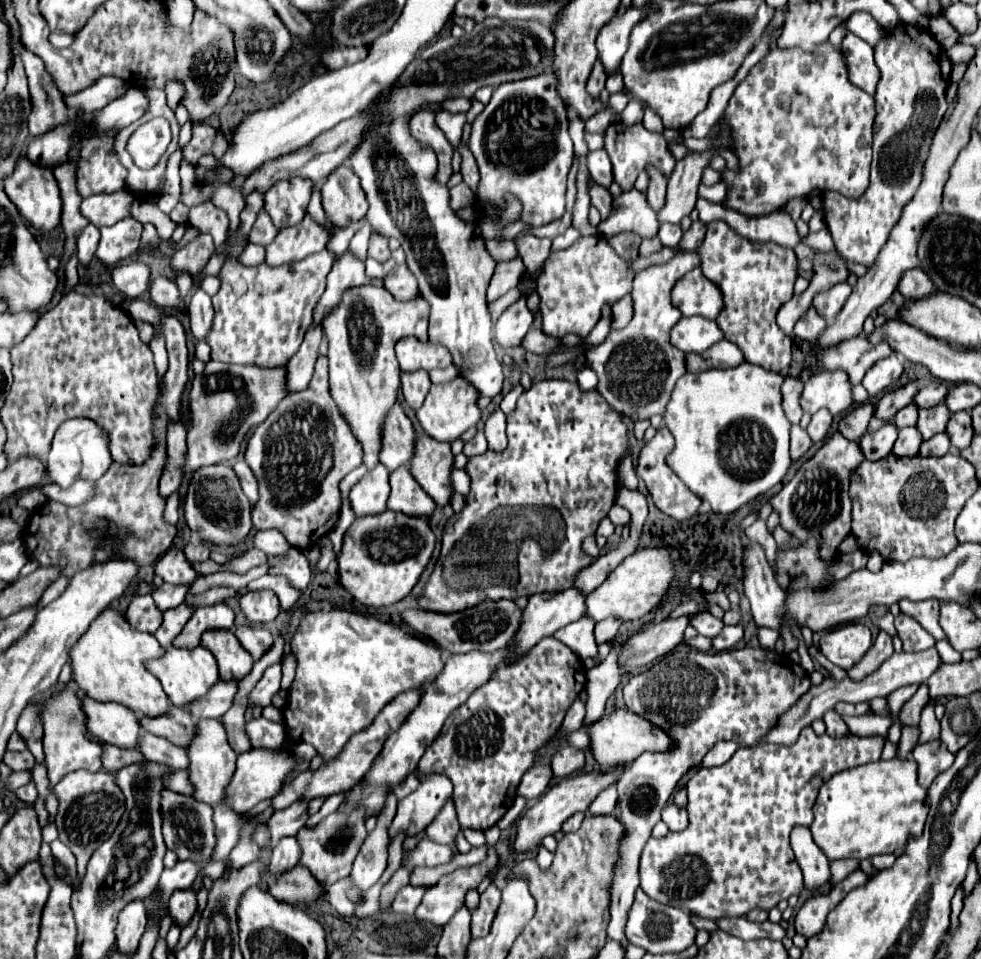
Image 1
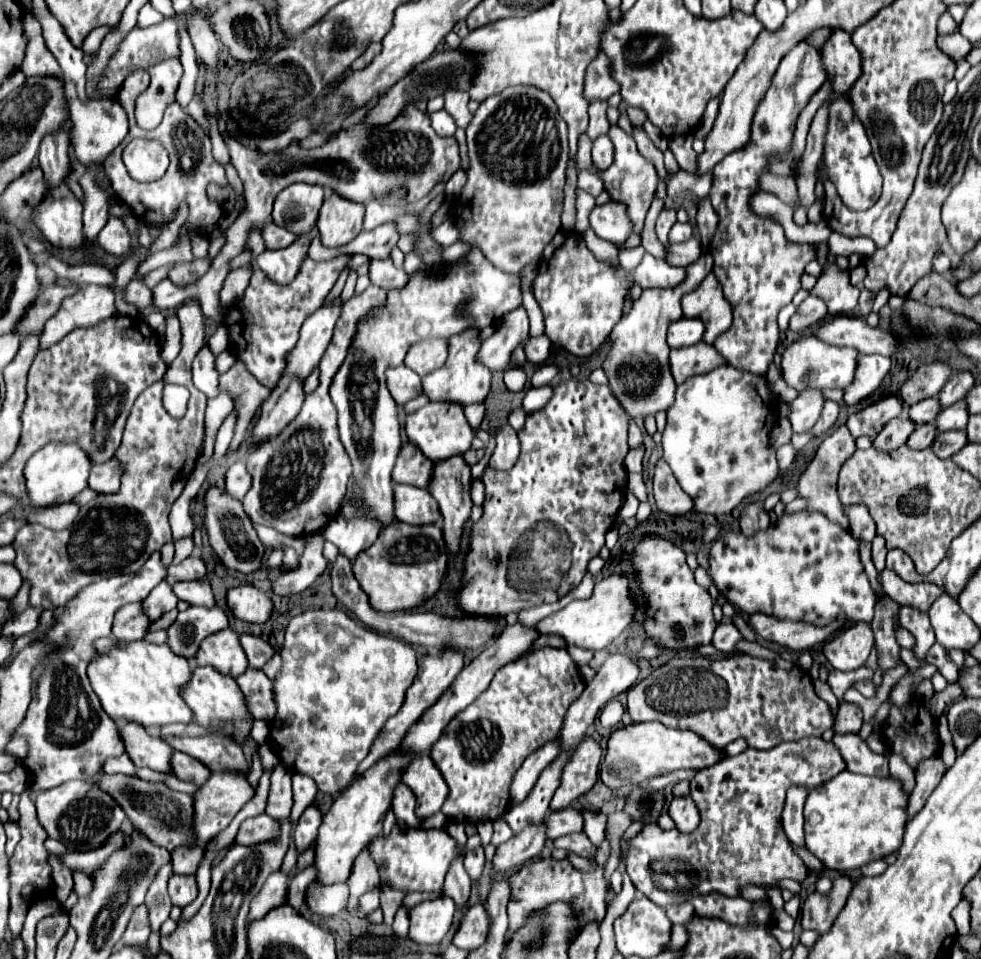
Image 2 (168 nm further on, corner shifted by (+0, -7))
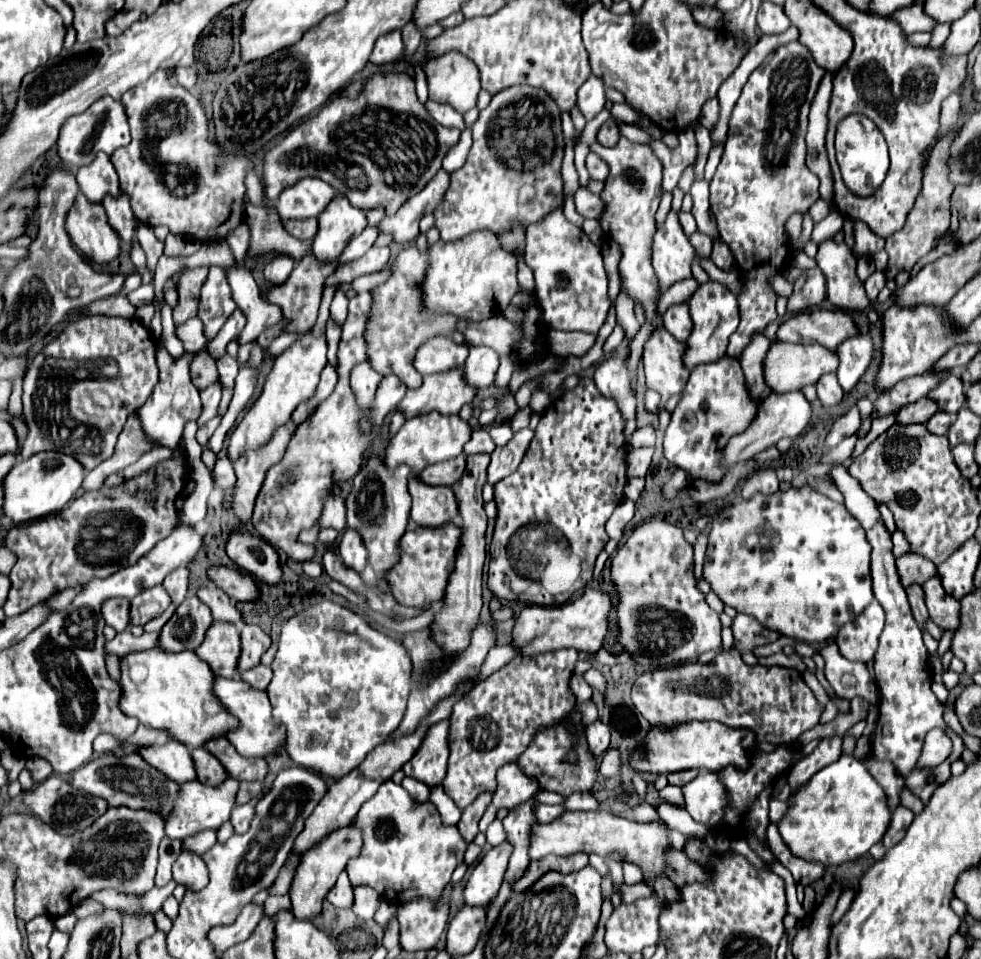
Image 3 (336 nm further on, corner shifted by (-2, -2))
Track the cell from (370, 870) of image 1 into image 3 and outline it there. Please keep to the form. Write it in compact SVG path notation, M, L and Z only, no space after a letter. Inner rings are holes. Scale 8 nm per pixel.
M361 885L354 888L353 912L362 920L370 920L380 906L382 897L371 887Z

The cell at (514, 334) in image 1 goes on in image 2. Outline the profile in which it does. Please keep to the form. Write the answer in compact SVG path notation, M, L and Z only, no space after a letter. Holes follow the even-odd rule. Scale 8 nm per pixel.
M518 307L516 311L510 311L504 315L500 327L496 333L486 339L476 355L476 361L486 365L492 373L494 371L506 371L510 367L510 355L512 351L528 337L528 315L524 307Z

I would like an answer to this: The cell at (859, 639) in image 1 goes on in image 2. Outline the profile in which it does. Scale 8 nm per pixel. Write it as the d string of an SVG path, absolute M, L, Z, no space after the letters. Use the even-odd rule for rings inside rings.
M858 621L842 629L828 643L824 643L824 655L834 669L854 671L866 665L874 647L874 633L870 623Z

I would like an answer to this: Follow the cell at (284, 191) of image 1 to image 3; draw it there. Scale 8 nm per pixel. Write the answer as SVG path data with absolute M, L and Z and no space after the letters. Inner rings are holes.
M302 178L292 188L286 188L276 200L276 208L282 220L318 218L320 212L334 198L334 188L320 178Z

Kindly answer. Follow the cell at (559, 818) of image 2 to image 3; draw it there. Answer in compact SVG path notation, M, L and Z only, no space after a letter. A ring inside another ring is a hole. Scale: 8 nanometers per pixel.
M540 804L538 806L538 820L540 822L554 822L554 818L558 814L564 814L566 808L560 804L560 806L550 806L550 804Z

